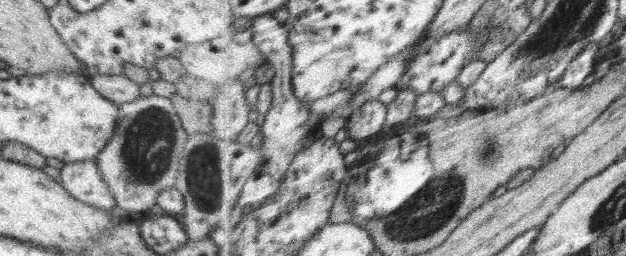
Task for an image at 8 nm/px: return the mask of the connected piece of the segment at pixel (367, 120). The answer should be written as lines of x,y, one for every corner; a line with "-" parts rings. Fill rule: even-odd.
379,100
366,103
347,120
348,137
351,140
360,140
377,135
387,123
388,111
388,105

